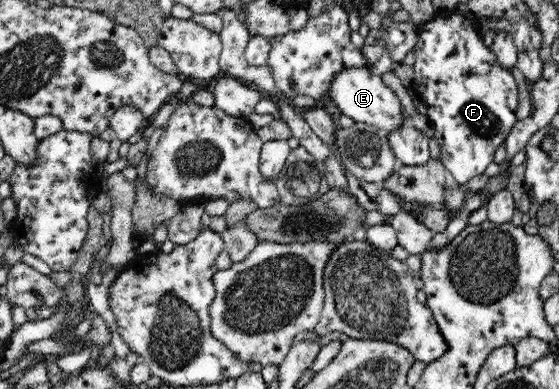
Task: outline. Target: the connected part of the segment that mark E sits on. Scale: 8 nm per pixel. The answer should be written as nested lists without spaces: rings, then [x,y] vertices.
[[[370,66],[345,67],[345,69],[337,71],[329,83],[327,93],[329,99],[341,110],[341,113],[351,117],[355,122],[375,125],[387,134],[408,125],[408,122],[403,120],[405,114],[401,110],[397,95],[383,82],[381,76],[371,72]]]

